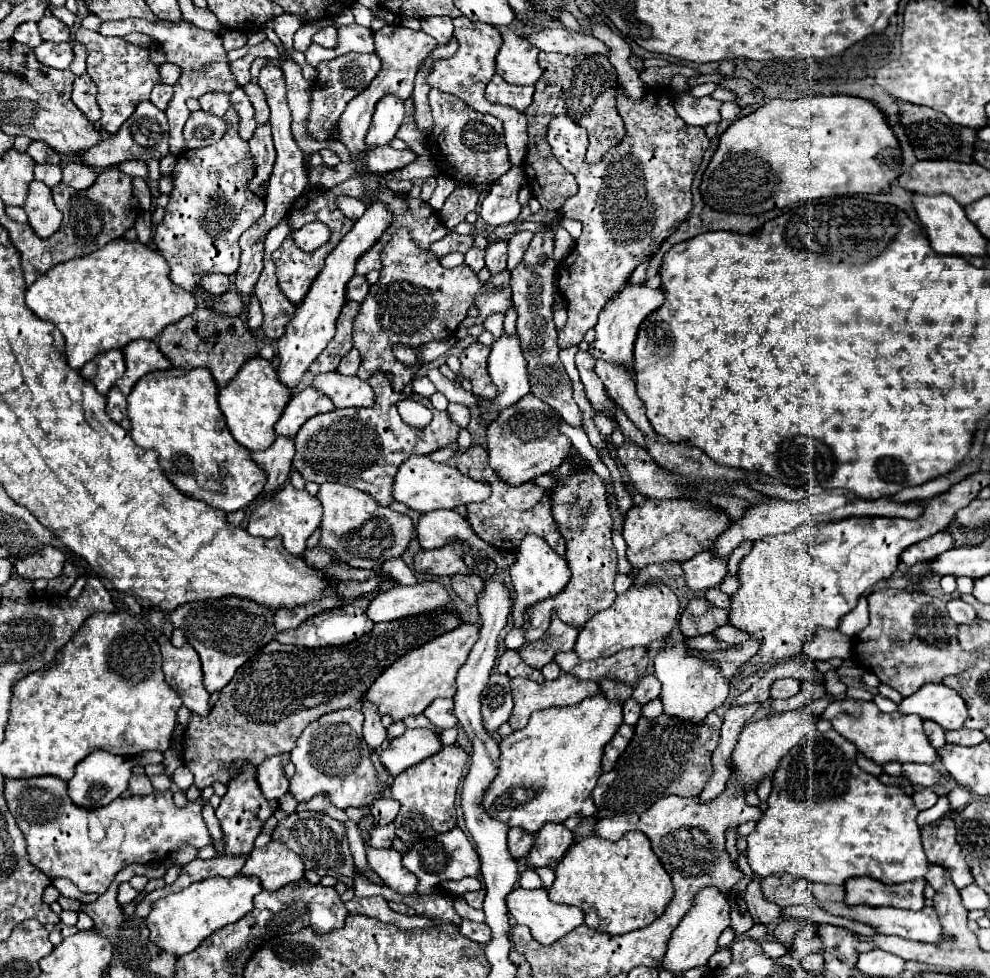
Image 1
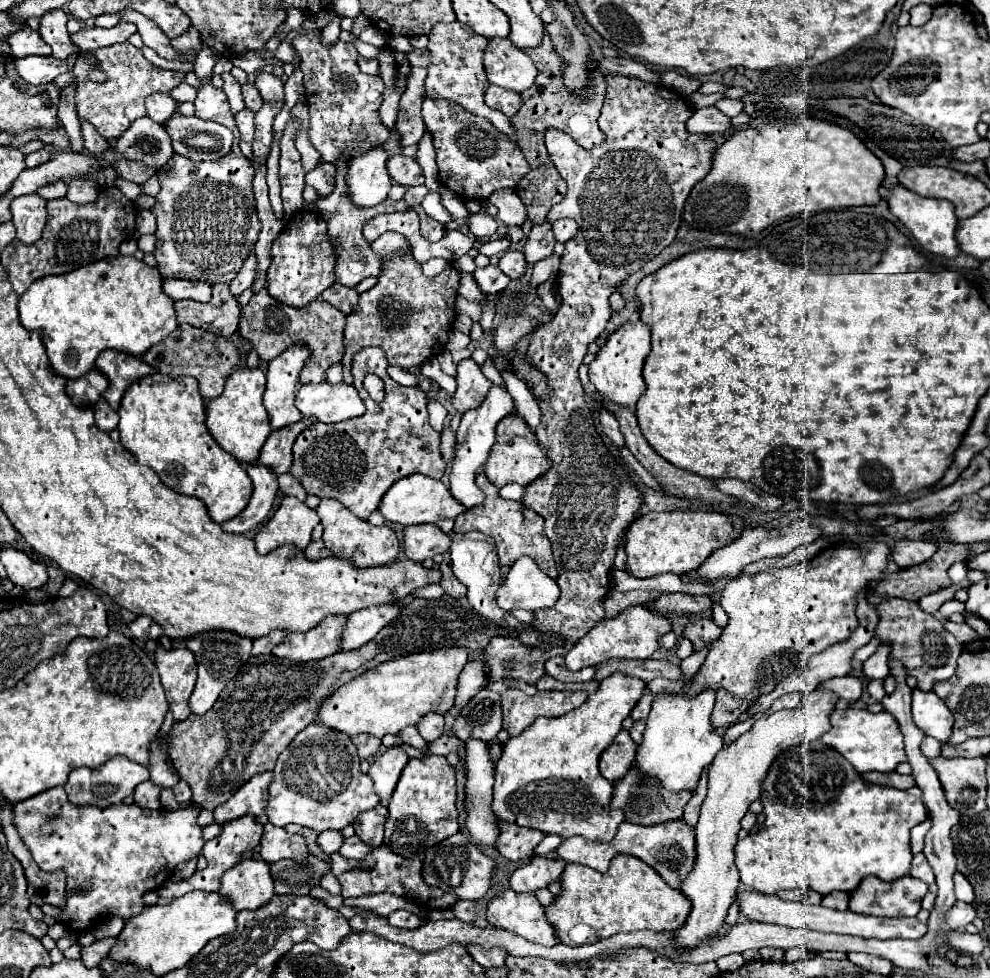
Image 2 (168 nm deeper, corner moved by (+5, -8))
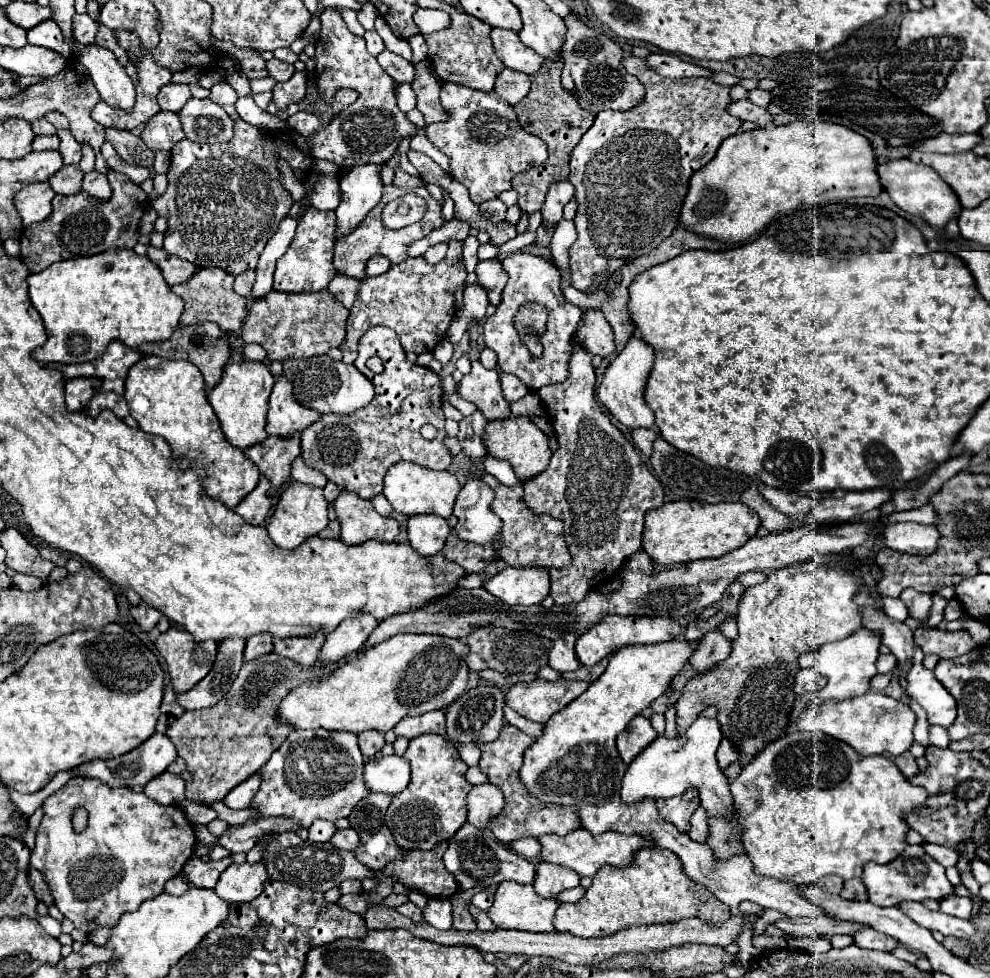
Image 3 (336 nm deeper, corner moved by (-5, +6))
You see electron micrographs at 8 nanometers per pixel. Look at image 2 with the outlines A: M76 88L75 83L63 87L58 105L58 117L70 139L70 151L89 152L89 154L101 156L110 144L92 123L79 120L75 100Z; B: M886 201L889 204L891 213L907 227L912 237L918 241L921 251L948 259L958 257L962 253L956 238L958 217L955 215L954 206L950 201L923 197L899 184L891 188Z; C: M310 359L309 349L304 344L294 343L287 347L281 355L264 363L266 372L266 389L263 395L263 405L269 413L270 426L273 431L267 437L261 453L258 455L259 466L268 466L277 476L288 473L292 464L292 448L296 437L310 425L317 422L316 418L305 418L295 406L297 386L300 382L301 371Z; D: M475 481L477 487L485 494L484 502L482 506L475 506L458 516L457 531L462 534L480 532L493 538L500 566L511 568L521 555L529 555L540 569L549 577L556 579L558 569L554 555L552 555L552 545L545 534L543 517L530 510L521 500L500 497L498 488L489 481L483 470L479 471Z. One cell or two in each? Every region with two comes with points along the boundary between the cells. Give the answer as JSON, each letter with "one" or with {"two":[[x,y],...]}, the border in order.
{"A":{"two":[[80,120],[80,135],[83,148],[86,151]]},"B":"one","C":{"two":[[303,416],[299,421],[273,430]]},"D":"one"}

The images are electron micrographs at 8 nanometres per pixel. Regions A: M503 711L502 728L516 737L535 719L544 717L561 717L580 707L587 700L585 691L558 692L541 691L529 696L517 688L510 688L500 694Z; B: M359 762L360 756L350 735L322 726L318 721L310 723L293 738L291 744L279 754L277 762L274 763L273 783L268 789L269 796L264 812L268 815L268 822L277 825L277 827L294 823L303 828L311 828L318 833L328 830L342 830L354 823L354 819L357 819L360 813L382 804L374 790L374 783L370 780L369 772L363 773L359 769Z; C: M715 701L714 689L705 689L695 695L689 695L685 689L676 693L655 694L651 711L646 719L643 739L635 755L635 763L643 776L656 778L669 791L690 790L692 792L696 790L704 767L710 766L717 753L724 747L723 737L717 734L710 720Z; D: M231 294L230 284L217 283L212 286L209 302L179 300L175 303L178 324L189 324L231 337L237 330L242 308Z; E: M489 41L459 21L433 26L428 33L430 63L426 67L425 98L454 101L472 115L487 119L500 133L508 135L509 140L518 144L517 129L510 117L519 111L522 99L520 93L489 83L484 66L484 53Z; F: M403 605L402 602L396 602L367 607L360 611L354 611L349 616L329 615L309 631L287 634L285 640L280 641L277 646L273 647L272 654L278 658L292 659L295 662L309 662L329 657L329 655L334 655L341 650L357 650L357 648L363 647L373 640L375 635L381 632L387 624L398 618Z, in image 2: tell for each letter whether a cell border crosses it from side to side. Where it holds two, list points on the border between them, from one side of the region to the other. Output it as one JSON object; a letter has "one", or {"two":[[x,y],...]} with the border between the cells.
{"A":"one","B":"one","C":"one","D":"one","E":{"two":[[489,83],[484,90],[483,101],[490,108],[500,110],[509,118]]},"F":{"two":[[347,616],[340,636],[340,647],[342,649]]}}

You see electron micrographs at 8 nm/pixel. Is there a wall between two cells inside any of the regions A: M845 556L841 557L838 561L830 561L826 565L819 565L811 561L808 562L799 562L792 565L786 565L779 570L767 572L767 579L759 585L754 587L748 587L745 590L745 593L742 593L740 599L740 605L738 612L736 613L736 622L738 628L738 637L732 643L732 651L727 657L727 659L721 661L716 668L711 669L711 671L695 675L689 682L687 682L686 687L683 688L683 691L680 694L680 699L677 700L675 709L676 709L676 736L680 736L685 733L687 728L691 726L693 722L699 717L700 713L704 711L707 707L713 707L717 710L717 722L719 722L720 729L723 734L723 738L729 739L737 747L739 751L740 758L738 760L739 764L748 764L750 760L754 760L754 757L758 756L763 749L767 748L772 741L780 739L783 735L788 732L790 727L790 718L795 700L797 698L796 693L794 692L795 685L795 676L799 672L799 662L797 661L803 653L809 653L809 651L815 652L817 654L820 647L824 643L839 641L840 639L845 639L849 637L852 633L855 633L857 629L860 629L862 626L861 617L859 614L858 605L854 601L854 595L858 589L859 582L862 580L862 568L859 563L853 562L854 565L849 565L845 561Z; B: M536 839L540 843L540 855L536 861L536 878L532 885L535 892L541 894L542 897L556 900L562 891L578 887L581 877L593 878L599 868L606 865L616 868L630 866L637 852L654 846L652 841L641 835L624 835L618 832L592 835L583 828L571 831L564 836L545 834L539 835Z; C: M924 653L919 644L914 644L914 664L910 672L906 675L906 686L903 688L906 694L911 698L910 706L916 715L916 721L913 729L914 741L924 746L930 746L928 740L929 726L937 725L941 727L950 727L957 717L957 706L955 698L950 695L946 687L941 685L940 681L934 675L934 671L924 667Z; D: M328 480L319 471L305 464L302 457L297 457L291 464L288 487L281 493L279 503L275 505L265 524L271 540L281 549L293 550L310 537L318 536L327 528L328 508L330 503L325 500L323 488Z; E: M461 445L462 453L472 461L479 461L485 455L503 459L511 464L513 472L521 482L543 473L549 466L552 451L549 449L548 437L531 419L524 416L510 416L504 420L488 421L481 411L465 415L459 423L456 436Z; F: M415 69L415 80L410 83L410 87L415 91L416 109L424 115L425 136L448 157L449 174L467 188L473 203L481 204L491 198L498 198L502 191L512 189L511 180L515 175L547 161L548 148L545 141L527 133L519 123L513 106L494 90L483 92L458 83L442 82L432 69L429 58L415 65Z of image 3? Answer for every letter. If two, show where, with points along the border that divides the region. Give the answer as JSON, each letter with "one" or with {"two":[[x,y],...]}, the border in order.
{"A":"one","B":{"two":[[537,861],[543,860],[566,866],[579,878]]},"C":{"two":[[911,698],[923,709],[929,725]]},"D":{"two":[[290,480],[293,479],[322,488]]},"E":{"two":[[490,422],[484,428],[482,435],[482,442],[488,454]]},"F":{"two":[[442,82],[439,99],[449,117],[446,120],[426,125]]}}

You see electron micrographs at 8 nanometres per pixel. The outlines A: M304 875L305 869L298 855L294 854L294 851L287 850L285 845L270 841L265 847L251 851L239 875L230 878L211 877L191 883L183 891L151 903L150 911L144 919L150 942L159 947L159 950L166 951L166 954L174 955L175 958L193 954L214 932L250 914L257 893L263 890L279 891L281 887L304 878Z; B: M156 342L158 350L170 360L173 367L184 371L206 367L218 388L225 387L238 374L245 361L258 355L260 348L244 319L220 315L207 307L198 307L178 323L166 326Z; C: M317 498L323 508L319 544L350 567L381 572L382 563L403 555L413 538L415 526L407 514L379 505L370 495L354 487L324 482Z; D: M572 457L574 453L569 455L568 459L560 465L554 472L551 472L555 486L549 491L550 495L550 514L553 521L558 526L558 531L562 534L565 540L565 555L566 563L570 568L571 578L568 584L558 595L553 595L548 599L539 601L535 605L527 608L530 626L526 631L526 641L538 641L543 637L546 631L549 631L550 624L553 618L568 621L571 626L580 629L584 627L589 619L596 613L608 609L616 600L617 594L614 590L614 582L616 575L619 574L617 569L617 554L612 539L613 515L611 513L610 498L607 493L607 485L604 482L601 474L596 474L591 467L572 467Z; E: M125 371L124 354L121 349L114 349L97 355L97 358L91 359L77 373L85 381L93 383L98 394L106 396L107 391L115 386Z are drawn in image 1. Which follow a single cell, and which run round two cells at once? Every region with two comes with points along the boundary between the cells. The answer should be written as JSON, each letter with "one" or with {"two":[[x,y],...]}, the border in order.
{"A":{"two":[[239,874],[254,877],[263,889]]},"B":"one","C":"one","D":"one","E":"one"}

